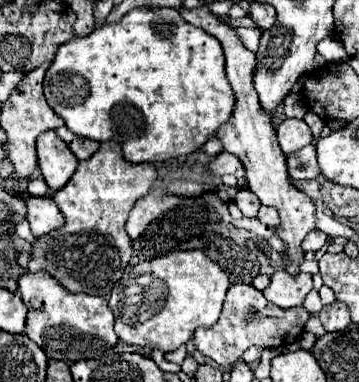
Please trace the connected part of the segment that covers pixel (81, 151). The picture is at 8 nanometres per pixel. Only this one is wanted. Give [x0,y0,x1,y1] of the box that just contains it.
[56,128,100,162]

